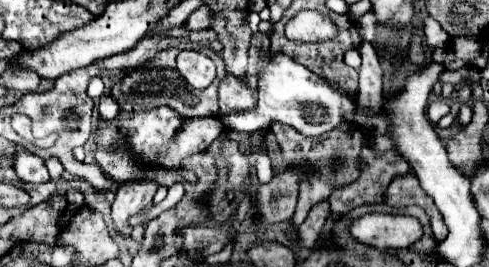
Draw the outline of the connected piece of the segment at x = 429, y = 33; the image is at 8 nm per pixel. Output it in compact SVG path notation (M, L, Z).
M427 16L423 24L425 24L425 38L427 38L427 46L431 46L431 48L445 48L445 44L449 46L451 36L449 36L449 32L447 32L447 30L443 30L443 28L441 28L441 24L439 24L435 18Z

